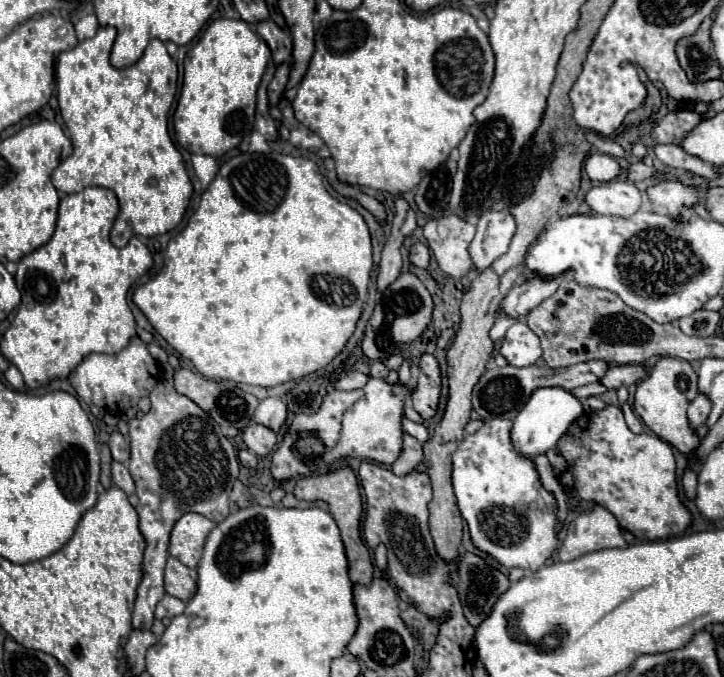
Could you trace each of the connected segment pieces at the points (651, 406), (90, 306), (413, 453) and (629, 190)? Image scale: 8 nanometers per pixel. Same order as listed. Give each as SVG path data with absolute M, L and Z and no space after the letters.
M661 357L649 369L649 375L637 383L633 411L659 439L677 447L681 453L691 455L695 451L695 445L699 445L699 439L687 425L687 405L697 397L697 393L697 373L693 371L693 367L683 359Z
M87 187L79 193L65 195L59 203L59 217L53 237L19 261L15 283L21 291L21 303L15 319L1 339L1 353L21 371L27 387L35 389L53 379L65 379L71 375L71 369L83 361L83 357L91 353L119 353L119 349L135 337L137 325L127 305L127 291L133 281L147 273L153 265L153 255L139 239L131 239L127 247L121 249L109 241L109 231L117 213L119 203L111 189Z
M403 433L403 449L401 449L399 457L391 465L393 473L395 475L407 475L421 461L423 461L423 447L421 447L421 443L415 437L411 437L409 433Z
M611 179L607 183L591 187L585 193L583 201L589 205L589 209L593 213L629 217L631 213L635 213L639 209L639 205L641 205L641 193L629 181Z

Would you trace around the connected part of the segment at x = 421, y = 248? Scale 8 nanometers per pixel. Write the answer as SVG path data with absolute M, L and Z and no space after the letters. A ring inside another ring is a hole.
M415 243L415 245L411 247L411 251L409 251L409 263L411 263L411 265L415 265L415 267L419 267L419 269L425 269L425 267L429 265L429 259L431 259L431 255L429 255L427 245Z

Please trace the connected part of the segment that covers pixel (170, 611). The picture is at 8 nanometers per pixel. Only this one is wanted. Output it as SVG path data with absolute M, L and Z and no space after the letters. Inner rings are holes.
M165 595L159 603L157 603L157 609L155 609L155 617L157 619L163 619L163 617L177 617L179 613L183 613L185 609L185 603L173 595Z

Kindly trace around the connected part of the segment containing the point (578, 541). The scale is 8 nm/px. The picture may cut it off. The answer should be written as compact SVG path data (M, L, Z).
M595 507L589 513L577 515L569 523L567 535L557 549L557 555L561 561L573 561L591 551L625 547L625 545L627 543L621 535L621 529L615 517L607 509Z

